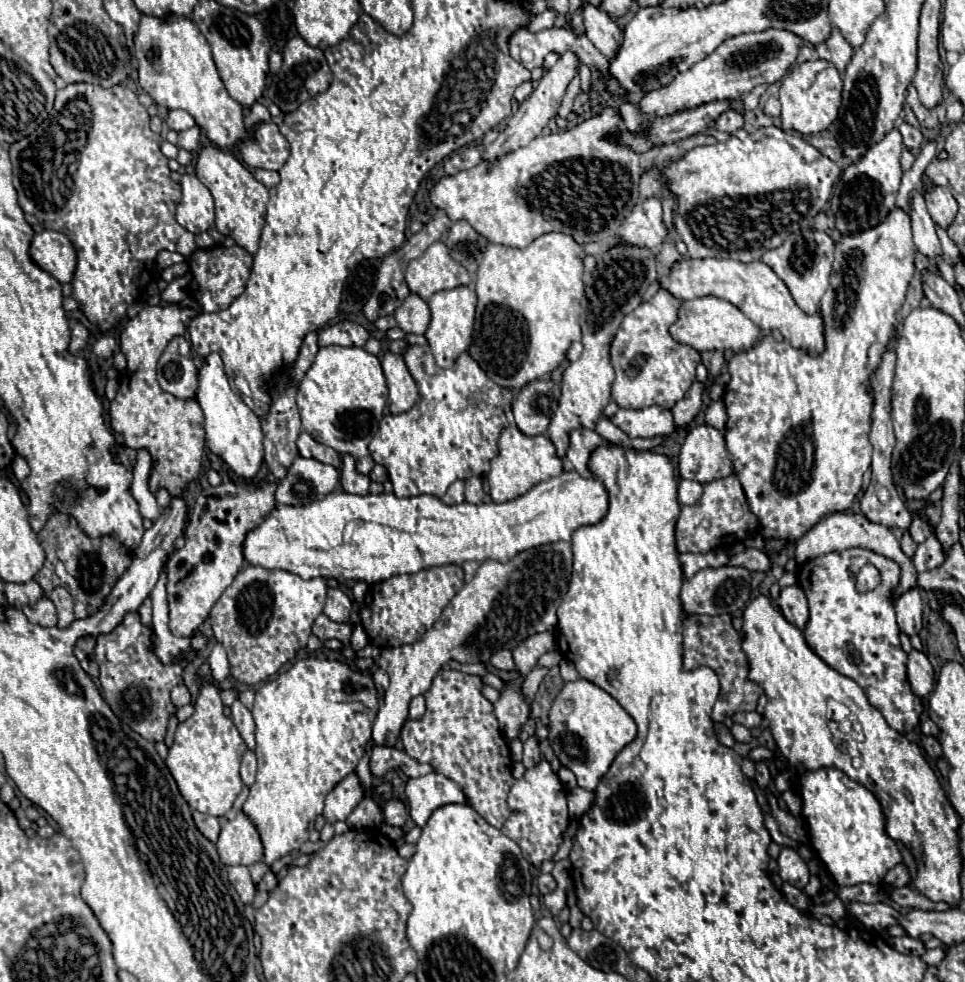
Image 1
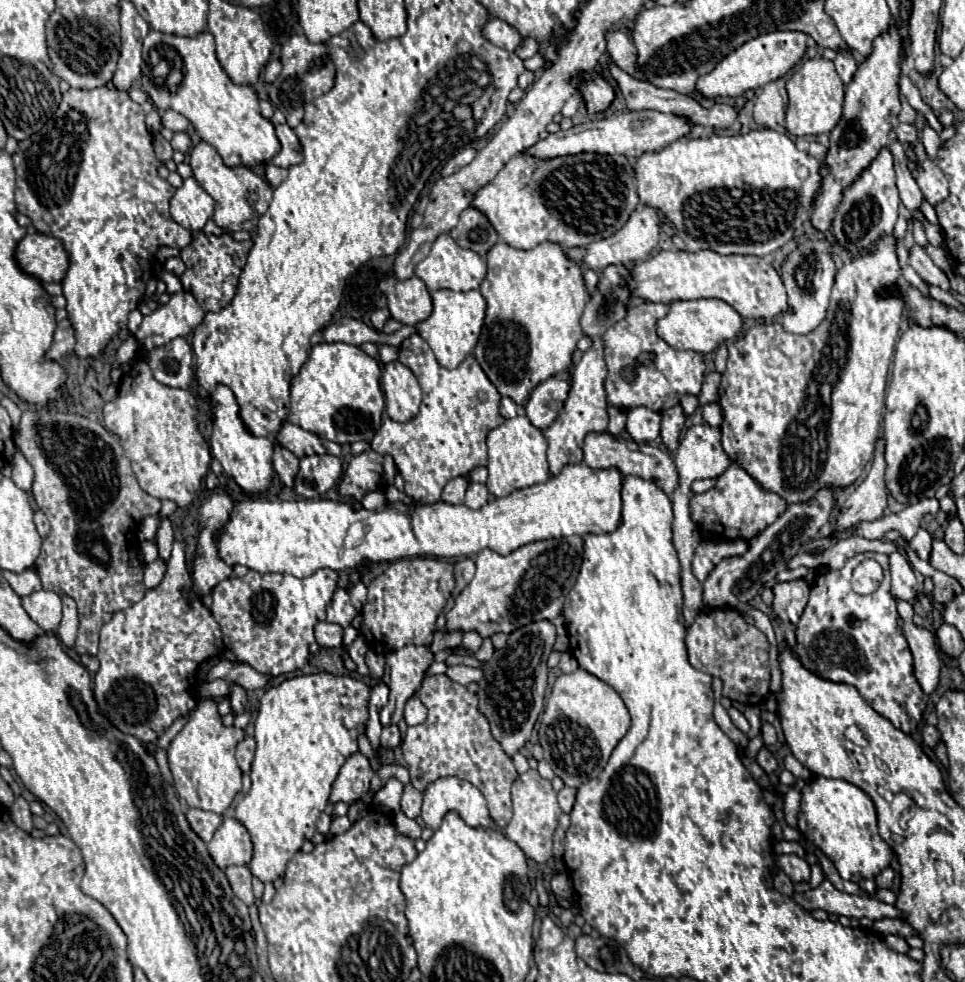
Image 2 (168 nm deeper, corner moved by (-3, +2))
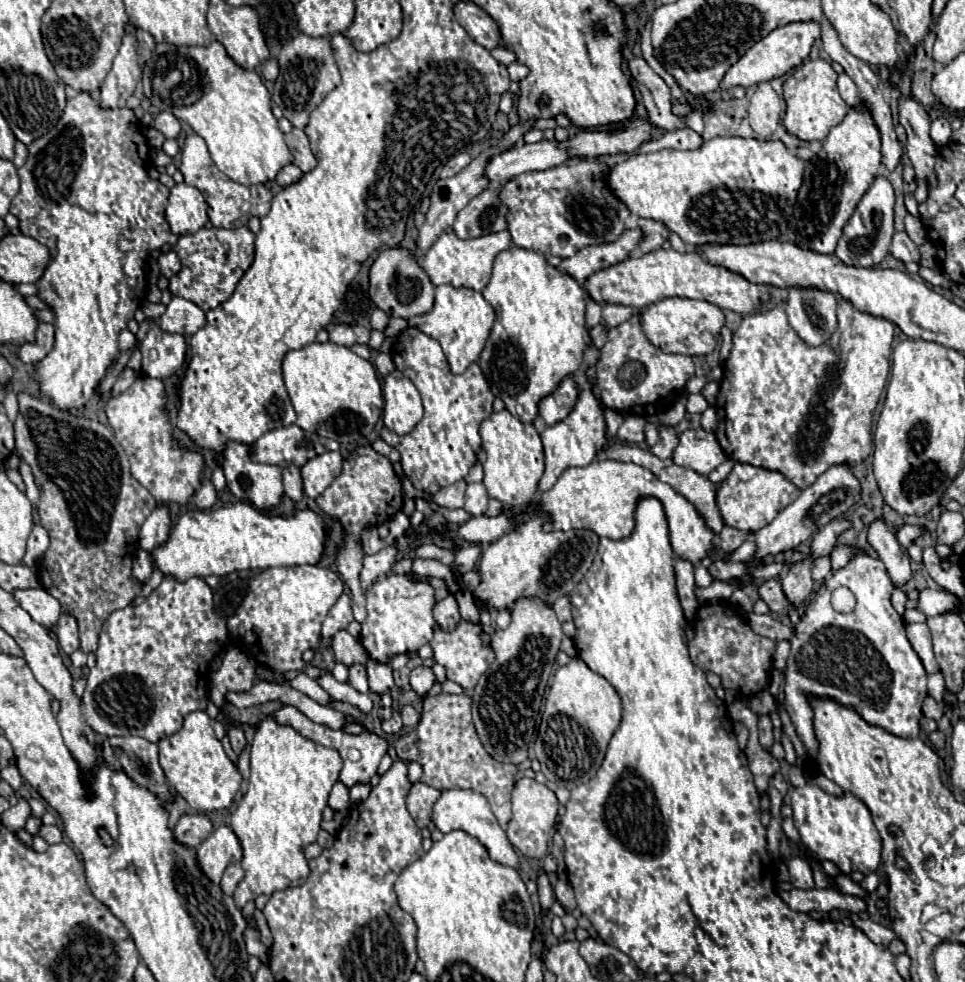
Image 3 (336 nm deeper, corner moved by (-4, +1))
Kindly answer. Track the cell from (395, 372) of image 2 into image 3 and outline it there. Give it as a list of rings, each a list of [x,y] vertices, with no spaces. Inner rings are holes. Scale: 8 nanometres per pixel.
[[[391,371],[383,379],[383,423],[399,435],[409,433],[423,417],[421,395],[413,381],[401,371]]]

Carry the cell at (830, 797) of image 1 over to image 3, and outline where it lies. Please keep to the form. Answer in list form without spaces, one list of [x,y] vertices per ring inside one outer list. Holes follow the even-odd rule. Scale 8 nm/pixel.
[[[807,783],[805,787],[793,791],[791,801],[793,821],[801,841],[819,861],[833,861],[845,875],[851,875],[853,871],[861,871],[863,875],[877,871],[881,865],[883,841],[871,821],[869,809],[861,799],[857,799],[853,793],[845,793],[843,797],[829,795],[821,787]]]

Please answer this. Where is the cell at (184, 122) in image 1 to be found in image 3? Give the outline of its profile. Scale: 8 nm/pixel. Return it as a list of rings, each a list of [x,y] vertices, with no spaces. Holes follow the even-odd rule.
[[[161,111],[161,113],[153,119],[153,127],[159,129],[167,139],[177,137],[179,131],[181,131],[179,119],[177,119],[173,113],[167,113],[167,111]]]

